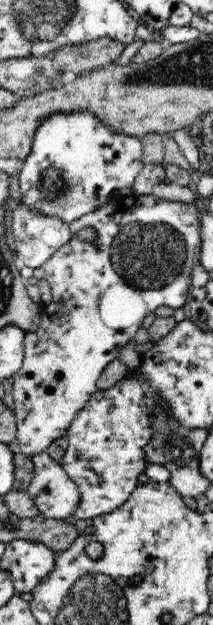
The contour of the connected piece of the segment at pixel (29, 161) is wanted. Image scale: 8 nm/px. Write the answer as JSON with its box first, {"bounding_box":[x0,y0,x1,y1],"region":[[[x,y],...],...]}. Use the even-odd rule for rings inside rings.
{"bounding_box":[16,112,143,224],"region":[[[89,112],[54,114],[39,123],[33,135],[31,153],[23,160],[16,181],[19,199],[68,224],[98,210],[102,201],[123,187],[130,187],[143,165],[139,136],[111,131]]]}

